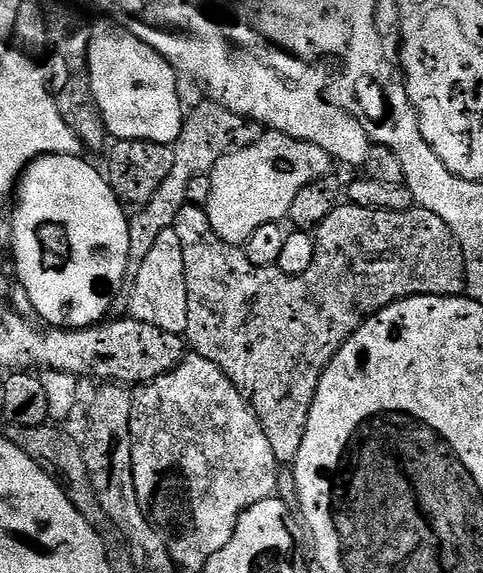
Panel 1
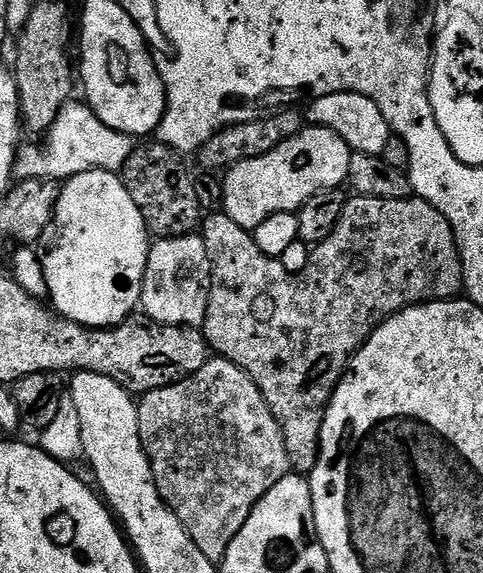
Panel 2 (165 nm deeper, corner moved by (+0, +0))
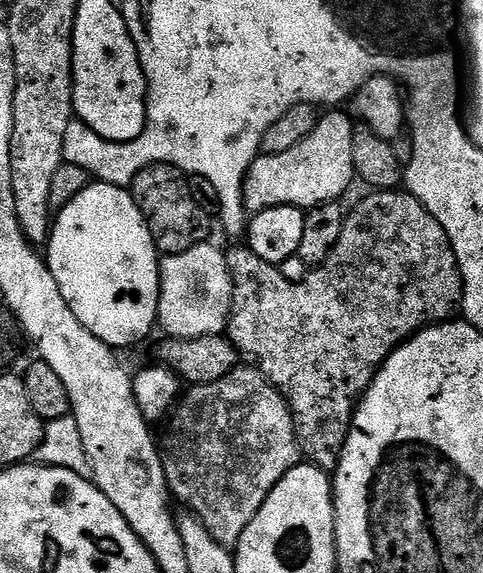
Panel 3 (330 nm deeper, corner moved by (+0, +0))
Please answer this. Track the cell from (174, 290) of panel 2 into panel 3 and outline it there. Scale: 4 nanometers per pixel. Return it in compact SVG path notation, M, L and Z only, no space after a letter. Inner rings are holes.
M205 242L194 246L190 250L186 250L182 254L174 254L173 256L165 256L160 262L160 314L158 317L159 331L164 331L165 337L173 340L189 340L190 338L206 338L207 336L223 336L228 331L228 319L232 317L232 303L234 302L234 286L230 278L230 270L228 269L228 258L223 251L212 245L212 242Z

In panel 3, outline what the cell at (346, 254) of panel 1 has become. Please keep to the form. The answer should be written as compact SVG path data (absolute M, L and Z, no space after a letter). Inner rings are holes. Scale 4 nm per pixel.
M372 190L368 194L369 196L353 212L351 209L345 215L342 238L338 238L338 246L334 246L334 250L328 255L324 264L313 267L309 271L308 277L301 284L291 284L280 273L277 265L258 258L258 254L254 254L247 246L227 249L226 252L230 278L234 286L232 317L228 319L226 335L239 352L241 361L262 373L282 394L282 398L292 412L292 420L296 424L296 439L302 445L303 459L307 463L316 464L329 474L335 473L336 464L340 461L340 455L348 437L348 428L352 424L352 415L356 412L357 404L364 397L364 391L370 387L372 379L376 377L380 365L386 362L386 358L394 349L400 347L404 341L411 340L423 328L451 321L461 311L464 303L464 279L460 273L458 258L454 254L454 246L450 242L446 230L442 230L442 226L438 222L438 218L434 218L434 214L430 214L430 210L426 210L426 206L422 206L422 202L418 202L418 198L407 190Z

